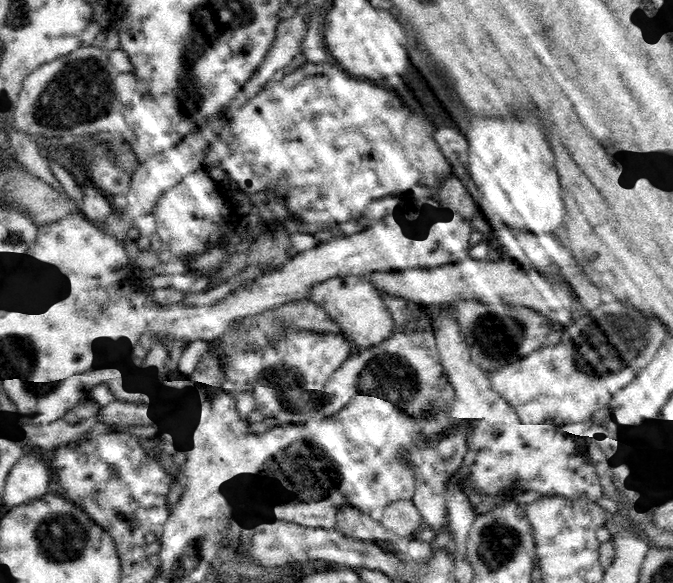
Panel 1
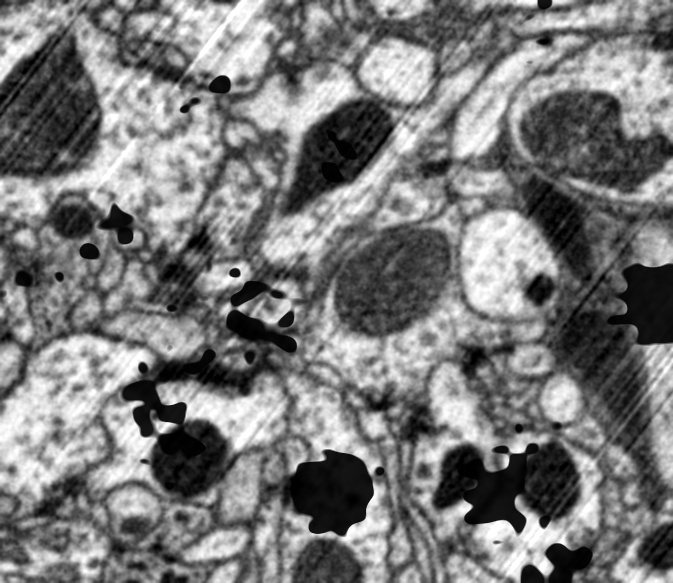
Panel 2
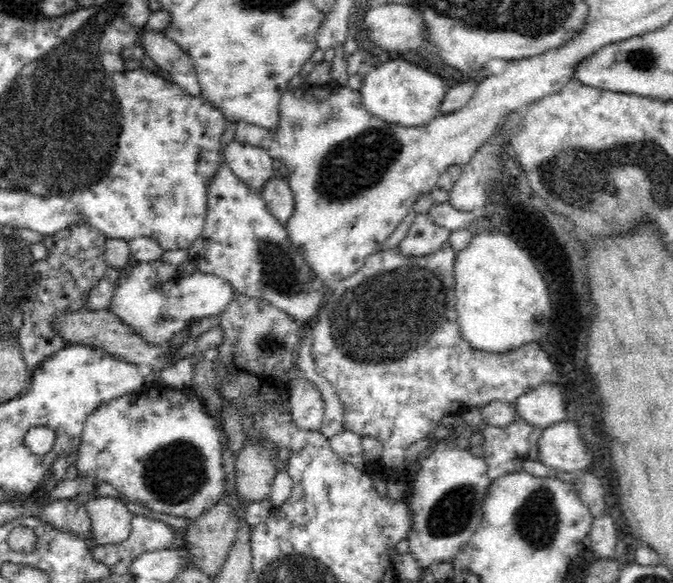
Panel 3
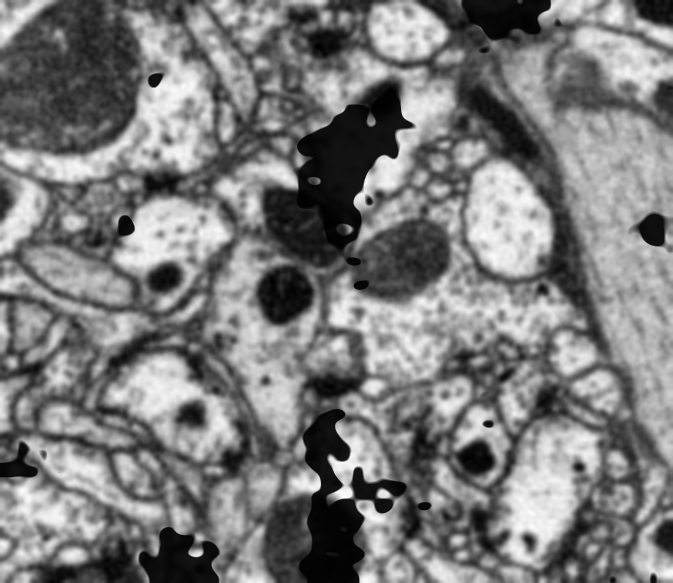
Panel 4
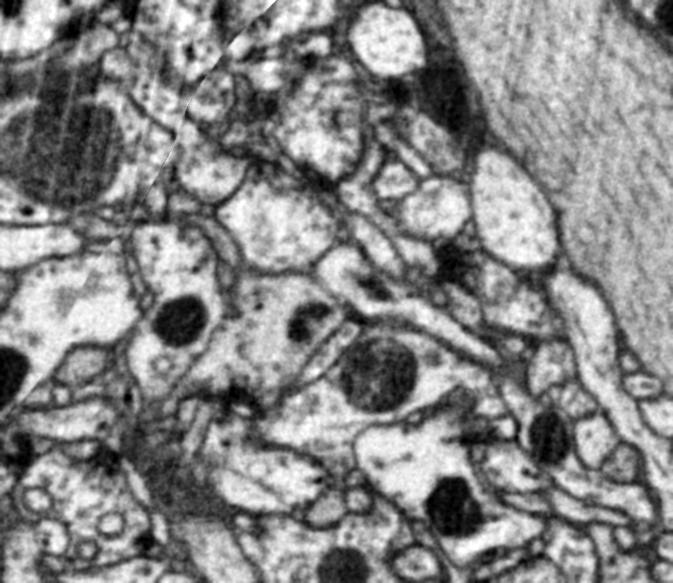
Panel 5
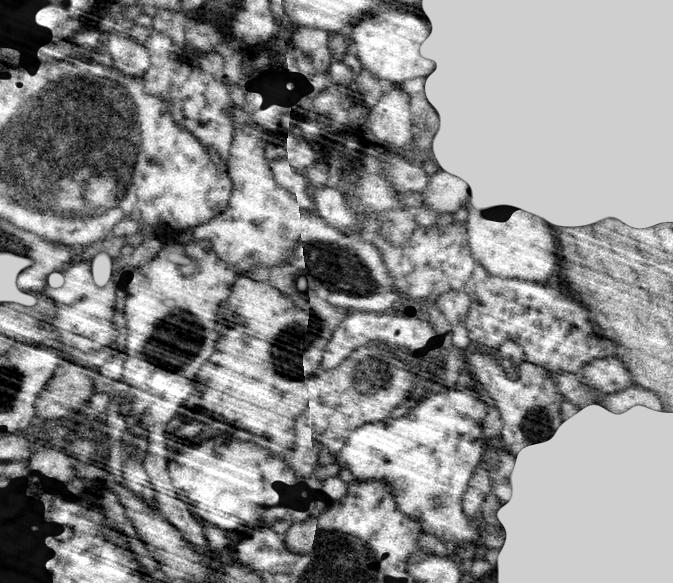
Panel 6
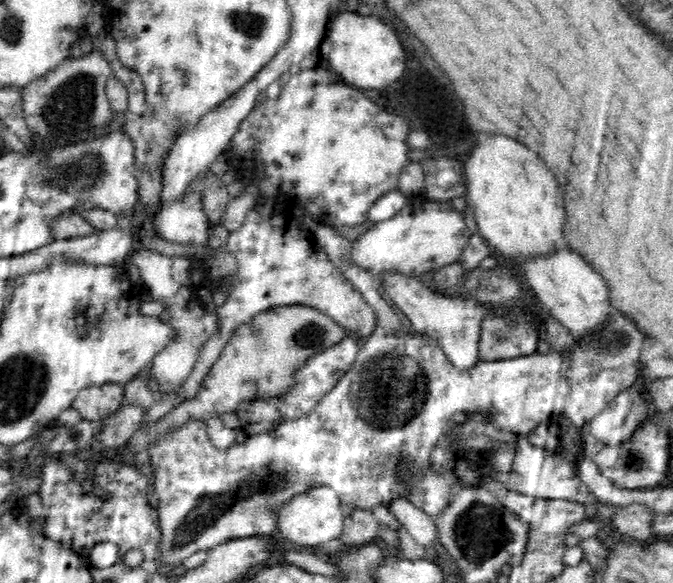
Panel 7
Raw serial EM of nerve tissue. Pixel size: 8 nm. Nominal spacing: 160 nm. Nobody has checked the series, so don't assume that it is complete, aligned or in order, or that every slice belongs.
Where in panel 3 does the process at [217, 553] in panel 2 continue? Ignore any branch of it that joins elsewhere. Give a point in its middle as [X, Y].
[156, 571]

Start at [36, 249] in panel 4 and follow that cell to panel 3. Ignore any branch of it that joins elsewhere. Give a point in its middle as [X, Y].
[104, 330]

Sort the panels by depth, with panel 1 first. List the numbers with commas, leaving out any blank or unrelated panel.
1, 7, 5, 6, 4, 3, 2

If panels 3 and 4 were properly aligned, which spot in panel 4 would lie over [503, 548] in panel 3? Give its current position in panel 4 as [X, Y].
[519, 494]

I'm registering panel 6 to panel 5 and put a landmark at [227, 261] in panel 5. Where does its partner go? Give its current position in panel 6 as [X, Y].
[221, 285]

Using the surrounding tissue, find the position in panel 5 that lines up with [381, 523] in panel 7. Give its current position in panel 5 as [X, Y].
[363, 503]

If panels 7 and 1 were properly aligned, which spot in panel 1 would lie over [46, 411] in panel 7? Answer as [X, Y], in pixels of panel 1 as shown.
[76, 399]

